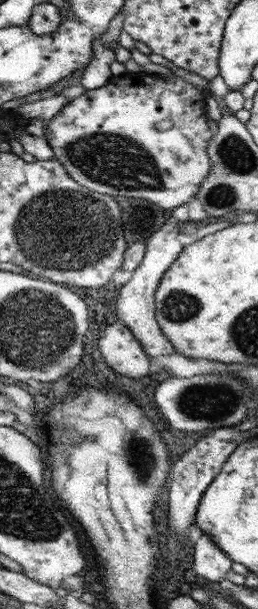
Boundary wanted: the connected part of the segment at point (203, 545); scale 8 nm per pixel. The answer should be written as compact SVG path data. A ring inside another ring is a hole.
M191 526L189 536L195 543L193 569L196 575L208 581L221 582L223 575L232 567L232 558L218 547L212 537L196 526Z

